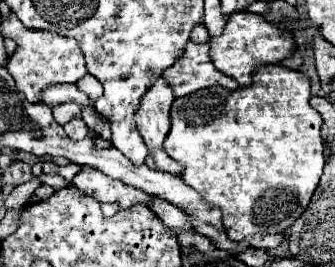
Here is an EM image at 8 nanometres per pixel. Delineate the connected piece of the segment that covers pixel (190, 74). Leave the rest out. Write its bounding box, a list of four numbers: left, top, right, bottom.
[162,42,238,98]

